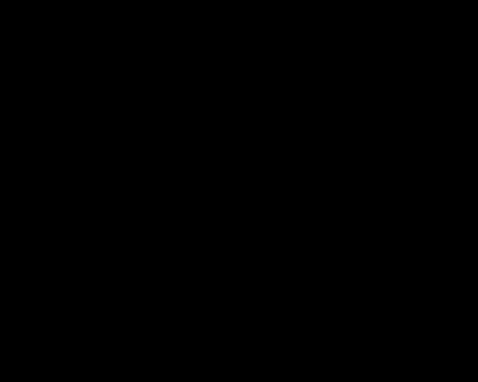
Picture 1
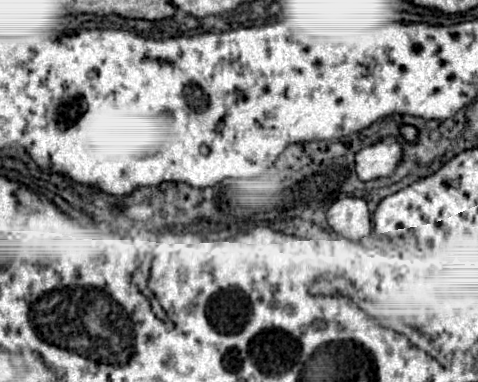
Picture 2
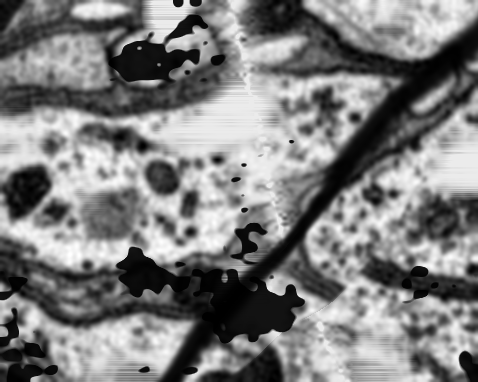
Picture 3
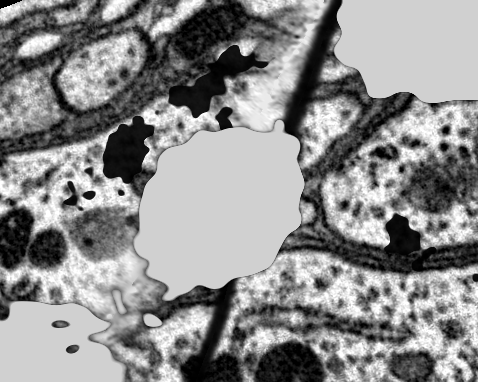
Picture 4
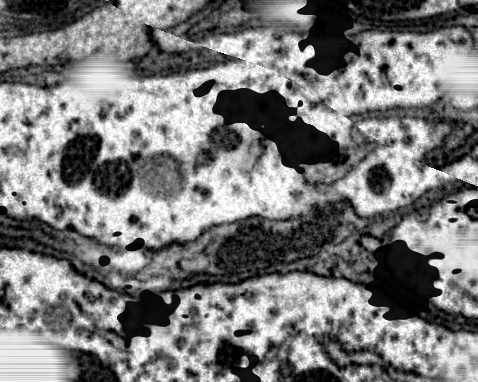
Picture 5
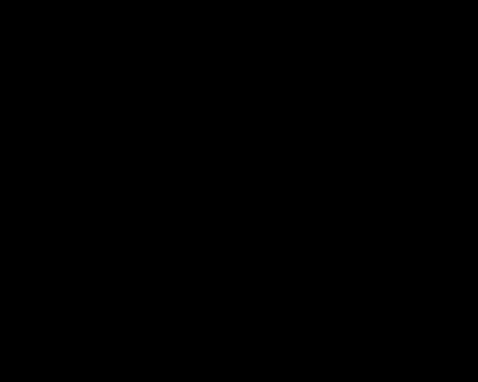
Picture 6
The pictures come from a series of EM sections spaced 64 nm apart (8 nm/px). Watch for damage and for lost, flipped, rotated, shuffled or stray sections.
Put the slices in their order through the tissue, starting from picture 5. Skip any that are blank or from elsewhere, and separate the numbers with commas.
5, 4, 3, 2

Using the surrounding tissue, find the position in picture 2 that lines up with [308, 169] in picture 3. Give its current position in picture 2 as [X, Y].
[350, 124]

